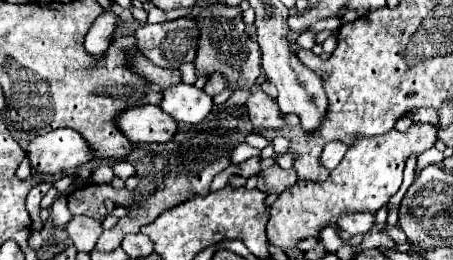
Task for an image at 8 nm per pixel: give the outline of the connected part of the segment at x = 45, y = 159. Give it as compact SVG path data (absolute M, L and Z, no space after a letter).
M60 128L50 134L38 136L28 146L30 166L36 174L56 174L78 168L96 158L96 152L70 128Z

